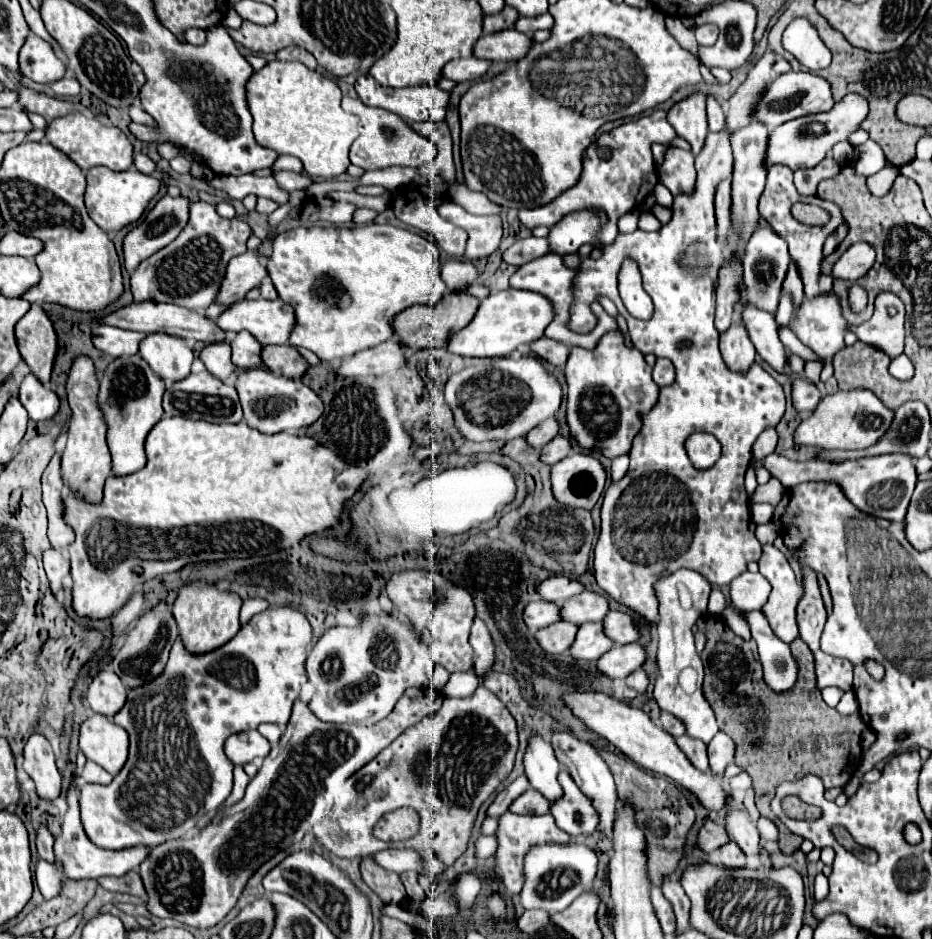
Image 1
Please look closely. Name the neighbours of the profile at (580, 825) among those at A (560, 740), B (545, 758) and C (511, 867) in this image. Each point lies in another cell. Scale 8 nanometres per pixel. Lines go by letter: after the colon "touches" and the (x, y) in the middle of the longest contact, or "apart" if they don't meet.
A: touches (584, 794)
B: touches (560, 786)
C: touches (559, 827)

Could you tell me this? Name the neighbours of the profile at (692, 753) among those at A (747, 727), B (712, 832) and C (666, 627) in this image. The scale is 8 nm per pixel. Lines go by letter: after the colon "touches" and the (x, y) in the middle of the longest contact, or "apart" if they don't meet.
A: apart
B: apart
C: touches (696, 738)

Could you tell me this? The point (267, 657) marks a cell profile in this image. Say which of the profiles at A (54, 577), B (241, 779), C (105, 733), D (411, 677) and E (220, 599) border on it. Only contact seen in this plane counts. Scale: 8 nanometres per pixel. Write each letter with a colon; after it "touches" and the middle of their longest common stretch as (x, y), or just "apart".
A: apart
B: touches (231, 789)
C: touches (128, 743)
D: touches (305, 663)
E: touches (208, 651)

